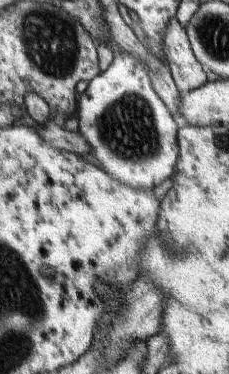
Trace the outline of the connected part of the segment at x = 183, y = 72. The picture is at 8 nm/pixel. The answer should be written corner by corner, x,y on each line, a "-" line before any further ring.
176,18
168,24
162,44
167,59
166,64
181,94
192,92
207,84
205,67
196,60
188,34

